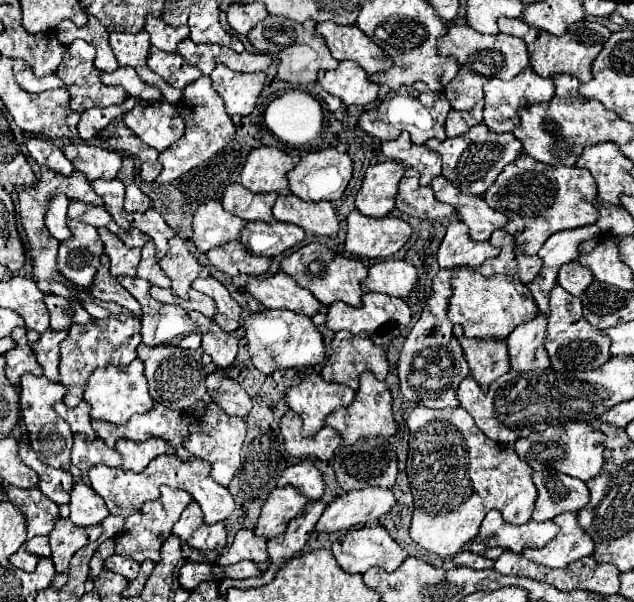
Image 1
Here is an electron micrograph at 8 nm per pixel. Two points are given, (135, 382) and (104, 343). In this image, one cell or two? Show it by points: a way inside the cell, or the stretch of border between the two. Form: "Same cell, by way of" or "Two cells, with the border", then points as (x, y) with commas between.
Two cells, with the border (84, 399), (84, 391), (89, 376), (97, 368), (106, 368), (112, 365), (128, 366), (138, 357)

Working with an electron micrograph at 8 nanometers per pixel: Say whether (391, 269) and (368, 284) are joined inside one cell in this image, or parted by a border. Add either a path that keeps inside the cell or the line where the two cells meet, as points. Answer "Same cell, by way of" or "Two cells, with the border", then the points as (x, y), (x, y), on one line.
Same cell, by way of (380, 279)

